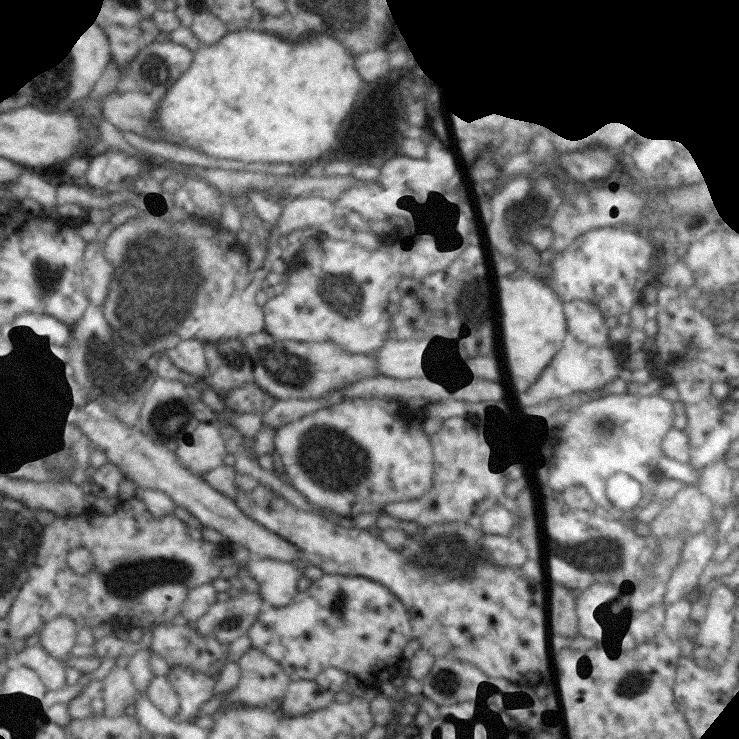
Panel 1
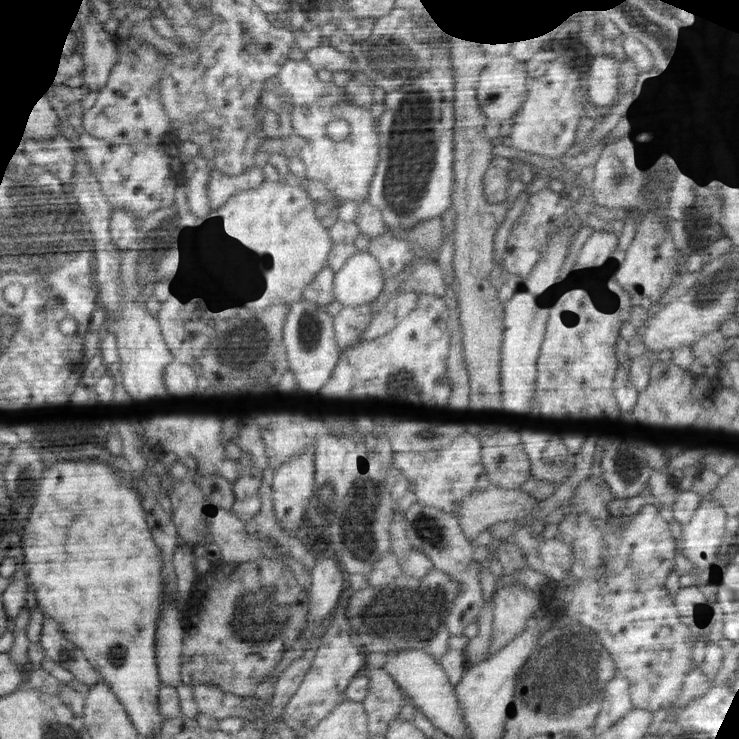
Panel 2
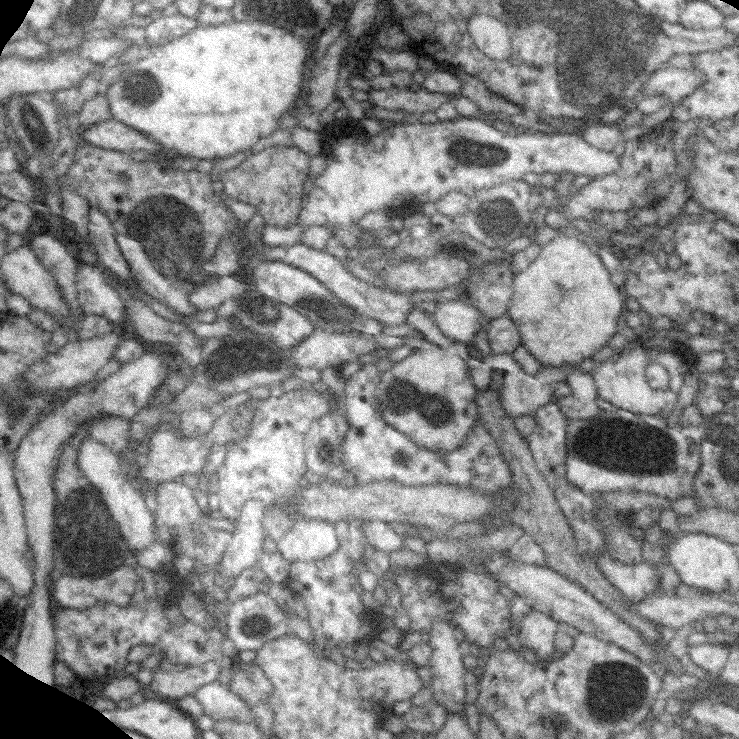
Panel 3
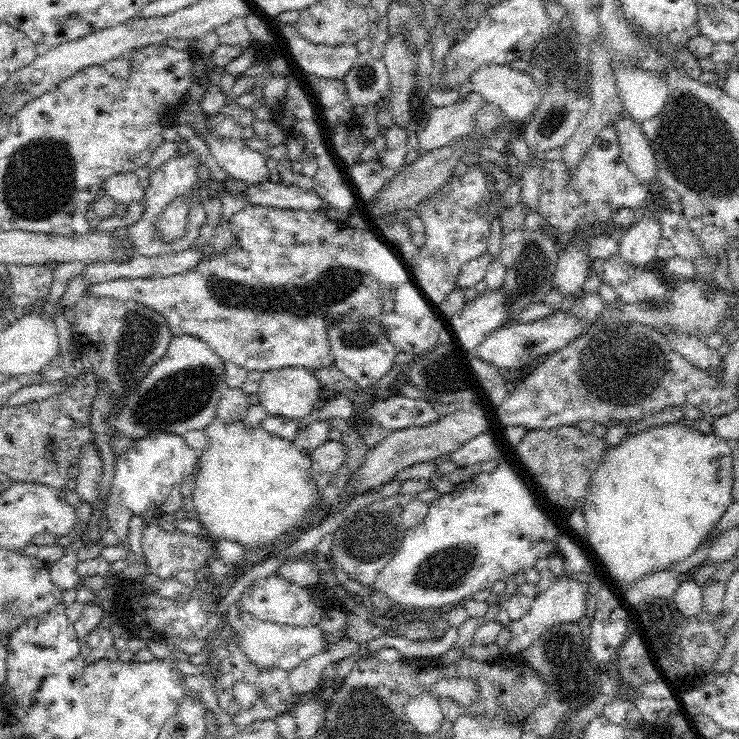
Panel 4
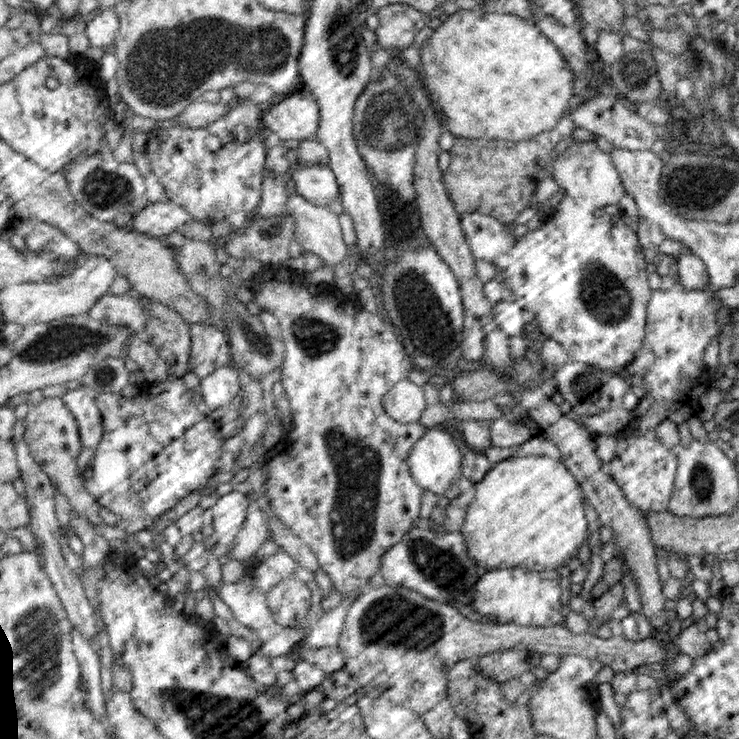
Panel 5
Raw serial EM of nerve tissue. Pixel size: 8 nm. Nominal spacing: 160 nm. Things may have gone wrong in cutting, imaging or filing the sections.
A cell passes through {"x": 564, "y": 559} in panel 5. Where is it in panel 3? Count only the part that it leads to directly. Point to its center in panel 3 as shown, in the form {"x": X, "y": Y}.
{"x": 565, "y": 306}

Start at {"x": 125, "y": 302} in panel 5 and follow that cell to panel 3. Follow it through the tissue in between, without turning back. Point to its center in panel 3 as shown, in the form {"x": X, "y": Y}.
{"x": 69, "y": 591}

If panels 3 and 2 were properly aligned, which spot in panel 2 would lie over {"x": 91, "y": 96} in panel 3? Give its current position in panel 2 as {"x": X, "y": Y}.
{"x": 131, "y": 706}

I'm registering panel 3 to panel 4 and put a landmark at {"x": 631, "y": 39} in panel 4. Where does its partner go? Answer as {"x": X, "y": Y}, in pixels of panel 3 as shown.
{"x": 18, "y": 520}

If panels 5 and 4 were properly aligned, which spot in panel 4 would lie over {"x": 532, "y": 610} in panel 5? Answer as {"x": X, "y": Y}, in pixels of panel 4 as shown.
{"x": 142, "y": 473}

